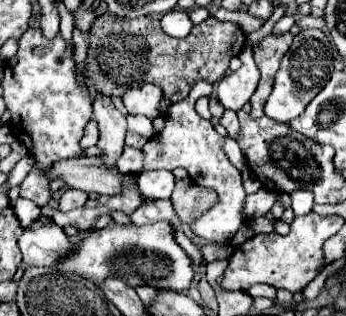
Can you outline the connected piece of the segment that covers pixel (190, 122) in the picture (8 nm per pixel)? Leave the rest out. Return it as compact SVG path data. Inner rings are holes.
M200 81L192 87L190 95L184 101L174 103L168 109L166 127L160 133L156 133L154 137L150 137L146 141L146 145L142 147L142 151L144 151L144 171L150 171L150 169L168 169L168 171L172 171L176 167L182 167L182 169L188 171L188 175L196 183L216 189L216 193L218 193L216 207L212 207L206 215L202 215L192 225L192 231L198 237L202 237L210 243L226 243L238 233L238 229L244 225L244 221L248 221L248 217L244 213L246 191L244 191L244 185L242 185L240 171L228 161L228 157L220 149L220 145L224 141L222 135L218 135L214 131L212 123L202 119L194 109L194 103L198 101L198 97L210 95L210 93L212 93L212 85Z

